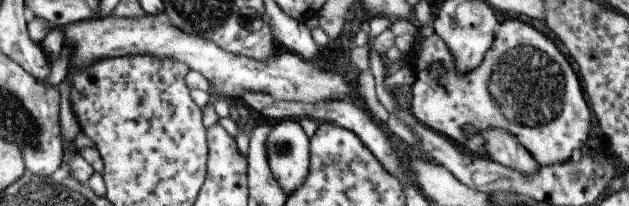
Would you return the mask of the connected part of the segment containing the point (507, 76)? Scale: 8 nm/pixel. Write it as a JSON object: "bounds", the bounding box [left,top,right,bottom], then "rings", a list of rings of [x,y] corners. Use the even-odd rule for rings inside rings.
{"bounds":[411,19,590,167],"rings":[[[518,19],[502,21],[484,63],[466,75],[456,71],[446,41],[436,33],[424,38],[420,55],[412,66],[416,77],[411,86],[411,113],[424,126],[443,133],[469,153],[487,155],[480,133],[488,129],[510,129],[538,164],[545,167],[565,163],[570,153],[580,149],[588,139],[590,111],[566,55],[528,23]],[[432,63],[444,65],[446,73],[432,79],[428,67]],[[464,125],[476,128],[477,132],[466,136]]]}

